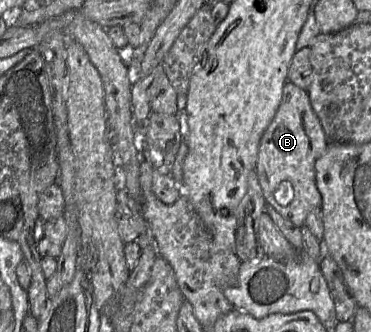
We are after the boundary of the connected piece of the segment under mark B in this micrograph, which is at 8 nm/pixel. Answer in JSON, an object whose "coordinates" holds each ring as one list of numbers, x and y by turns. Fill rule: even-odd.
{"coordinates":[[287,81,275,117,261,137,256,172,267,204,299,228,305,226,306,218,313,209,322,206,322,196,316,183,315,164,327,147,327,137,311,105,308,92]]}

